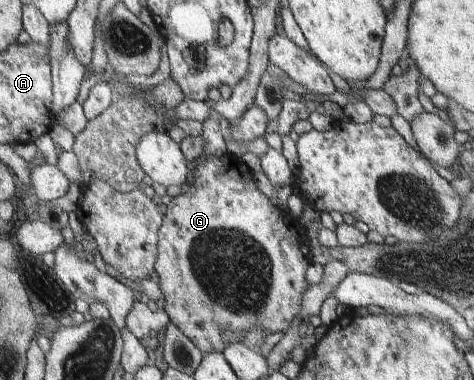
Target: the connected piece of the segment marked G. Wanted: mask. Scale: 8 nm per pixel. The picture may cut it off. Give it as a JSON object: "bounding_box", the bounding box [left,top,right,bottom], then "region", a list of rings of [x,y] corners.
{"bounding_box":[157,152,314,353],"region":[[[226,152],[224,156],[212,155],[203,161],[198,161],[194,171],[195,182],[192,186],[181,190],[181,193],[170,200],[168,212],[165,216],[165,225],[160,234],[160,258],[157,264],[157,274],[160,276],[160,287],[166,298],[166,310],[174,321],[204,352],[224,353],[228,344],[225,342],[225,332],[228,329],[239,333],[247,333],[258,327],[265,330],[267,335],[274,332],[284,332],[294,324],[294,320],[302,312],[302,300],[308,287],[308,268],[314,262],[312,246],[306,232],[298,218],[283,210],[272,202],[269,194],[261,189],[256,174],[248,167],[241,157]]]}

